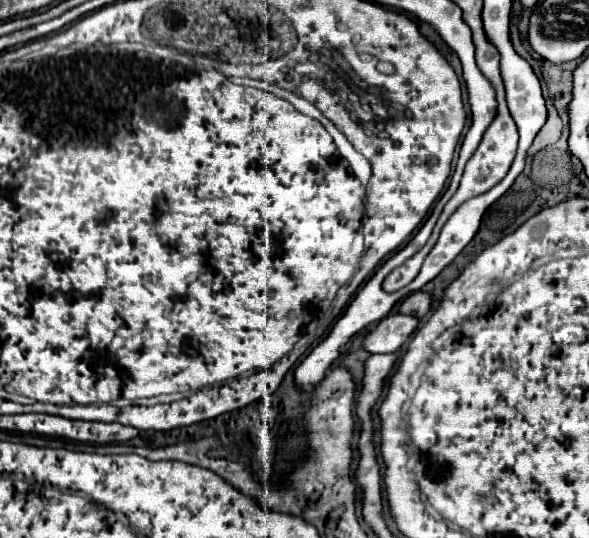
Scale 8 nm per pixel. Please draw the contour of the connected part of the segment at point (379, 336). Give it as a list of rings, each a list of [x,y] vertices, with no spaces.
[[[402,313],[388,315],[366,337],[364,349],[370,353],[394,353],[418,329],[418,323],[420,323],[420,319],[416,319],[412,315],[402,315]]]

